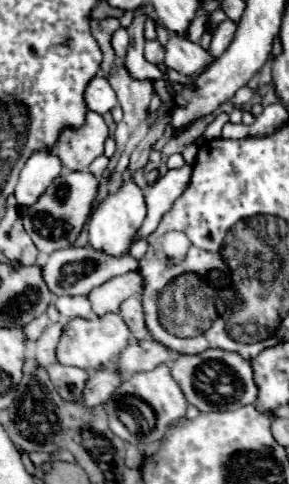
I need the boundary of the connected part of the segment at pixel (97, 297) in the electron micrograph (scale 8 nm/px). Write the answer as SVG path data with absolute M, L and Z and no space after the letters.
M129 271L125 275L113 277L109 283L97 287L97 291L91 291L89 295L95 315L103 317L107 313L119 313L121 303L133 295L139 295L143 291L143 285L145 281L139 271Z

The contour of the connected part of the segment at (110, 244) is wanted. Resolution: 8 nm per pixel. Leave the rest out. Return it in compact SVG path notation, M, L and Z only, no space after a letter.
M125 179L125 183L107 195L103 203L97 205L97 209L89 217L89 243L93 249L103 251L111 257L129 255L129 249L141 229L141 223L145 219L145 199L143 191L133 183L133 179Z

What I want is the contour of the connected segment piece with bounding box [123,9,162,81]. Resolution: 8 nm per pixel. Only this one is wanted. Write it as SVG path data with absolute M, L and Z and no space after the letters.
M135 9L135 19L133 19L131 27L127 29L129 37L131 37L131 43L129 43L129 51L123 59L123 63L125 63L125 69L129 71L129 75L133 79L137 79L137 81L155 81L155 79L161 79L162 73L159 71L159 67L151 65L143 57L143 45L145 45L143 23L145 21L147 21L147 15L143 13L143 9Z

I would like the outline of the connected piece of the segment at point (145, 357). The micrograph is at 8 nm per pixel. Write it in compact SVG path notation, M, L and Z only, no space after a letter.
M145 339L145 341L127 345L119 355L119 361L115 367L119 371L133 375L139 371L151 371L159 363L169 363L171 359L173 359L173 351L169 347L165 347L155 339Z

